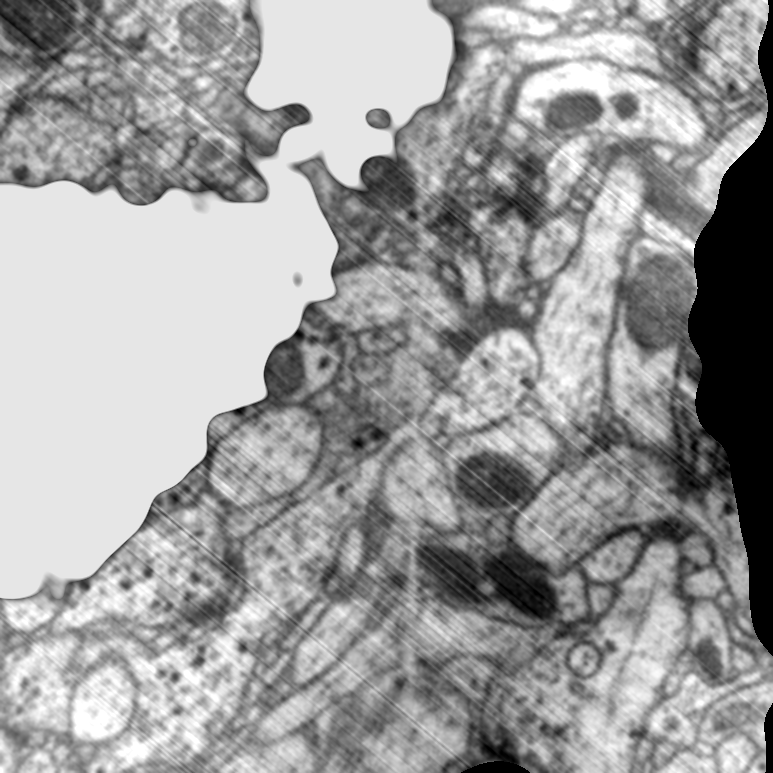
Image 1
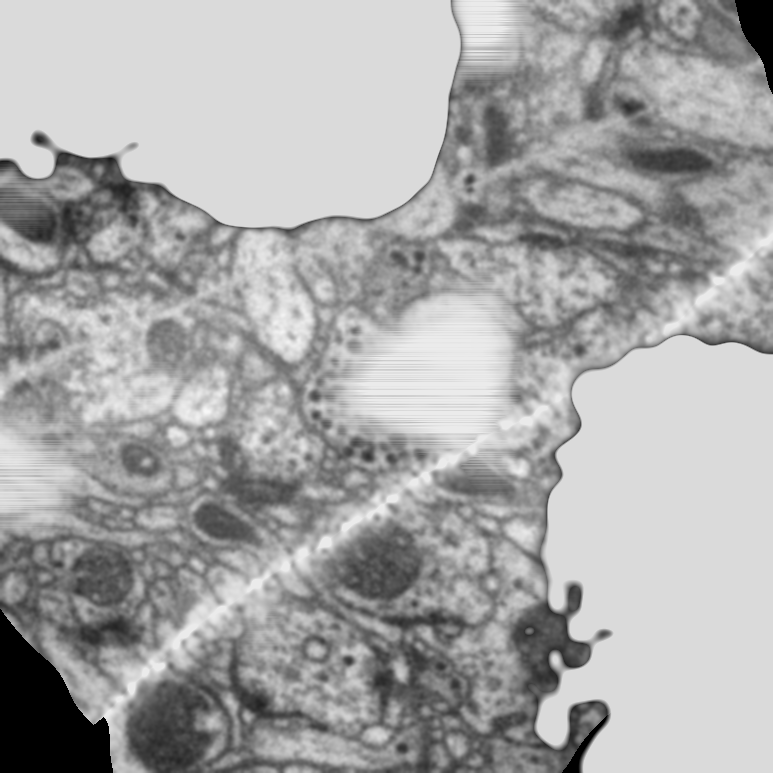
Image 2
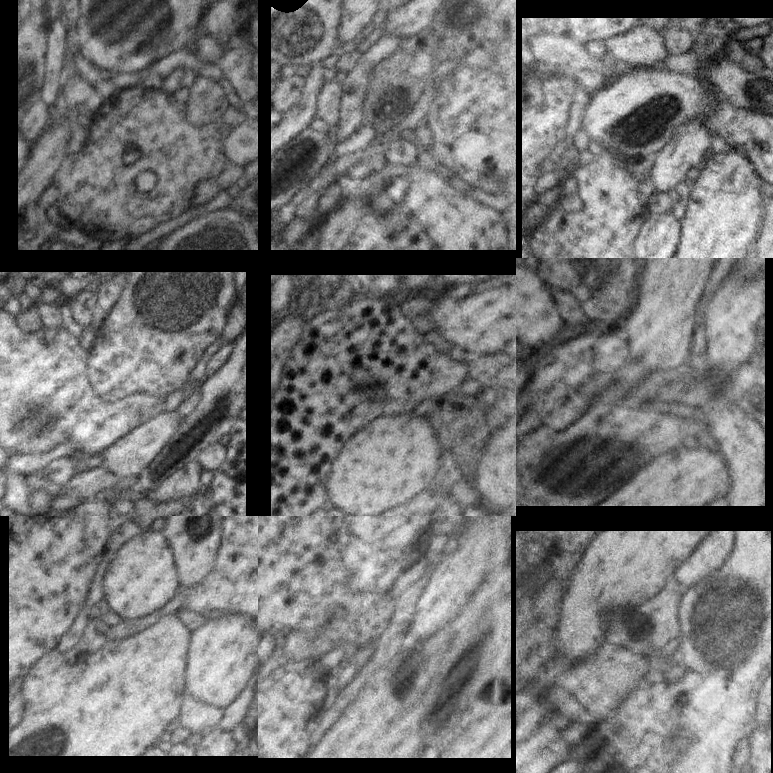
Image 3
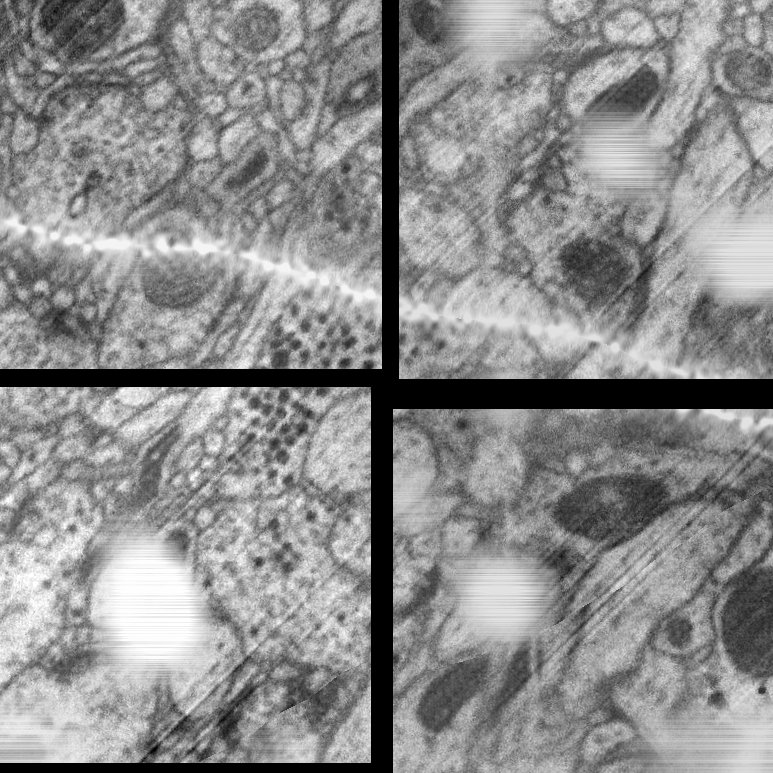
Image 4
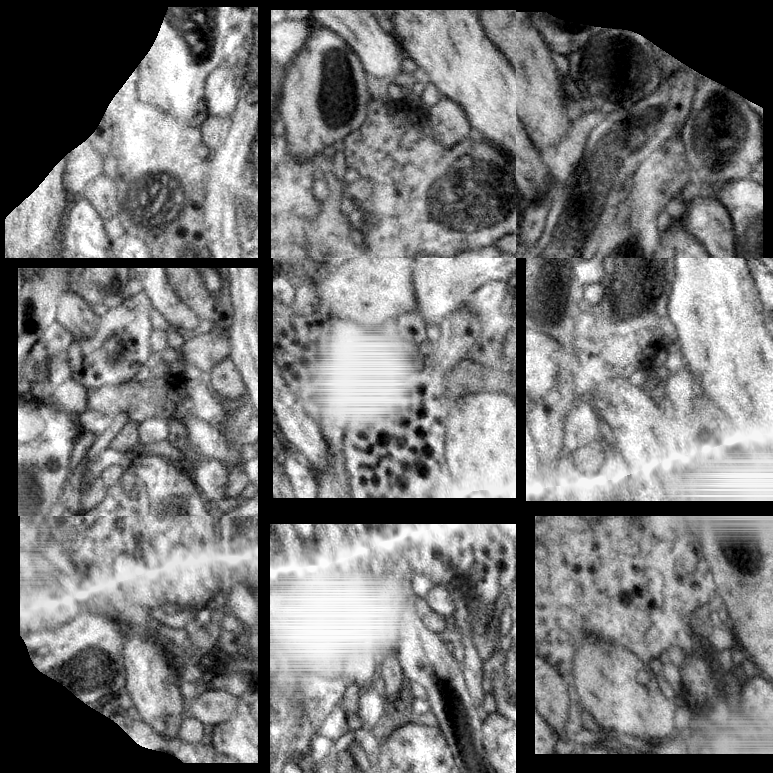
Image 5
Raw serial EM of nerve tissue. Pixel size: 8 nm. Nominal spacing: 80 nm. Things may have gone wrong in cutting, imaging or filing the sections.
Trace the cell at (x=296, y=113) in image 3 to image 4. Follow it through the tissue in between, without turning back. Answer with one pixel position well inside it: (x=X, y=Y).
(x=234, y=140)

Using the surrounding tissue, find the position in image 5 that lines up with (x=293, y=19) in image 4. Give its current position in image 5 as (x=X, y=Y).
(x=119, y=319)

